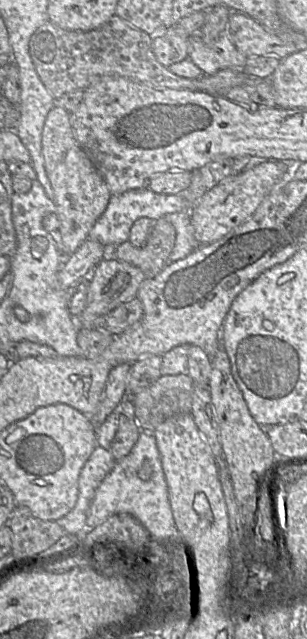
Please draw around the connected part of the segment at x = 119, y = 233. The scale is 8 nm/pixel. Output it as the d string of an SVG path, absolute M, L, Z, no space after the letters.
M147 187L112 194L105 211L90 229L88 238L113 248L129 240L131 226L138 218L147 217L155 221L166 214L180 211L188 211L188 202L183 194L159 194Z

